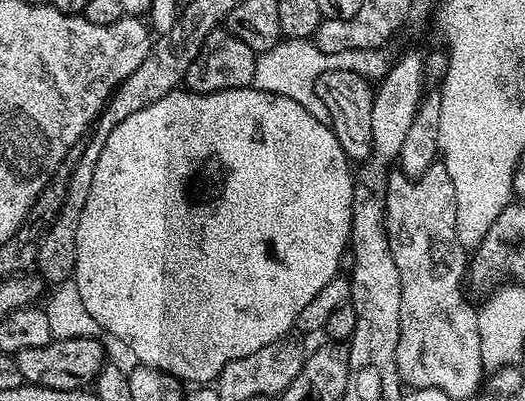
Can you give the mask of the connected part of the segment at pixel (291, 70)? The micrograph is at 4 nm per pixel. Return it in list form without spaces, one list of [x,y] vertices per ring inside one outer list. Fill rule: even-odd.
[[[283,39],[273,44],[271,49],[260,52],[256,56],[256,65],[252,86],[265,94],[289,97],[303,105],[307,113],[311,113],[316,120],[327,121],[324,103],[319,101],[316,91],[316,81],[327,71],[351,71],[370,81],[384,79],[391,66],[391,59],[385,56],[381,49],[347,50],[339,54],[323,54],[316,50],[316,44],[306,39]]]

